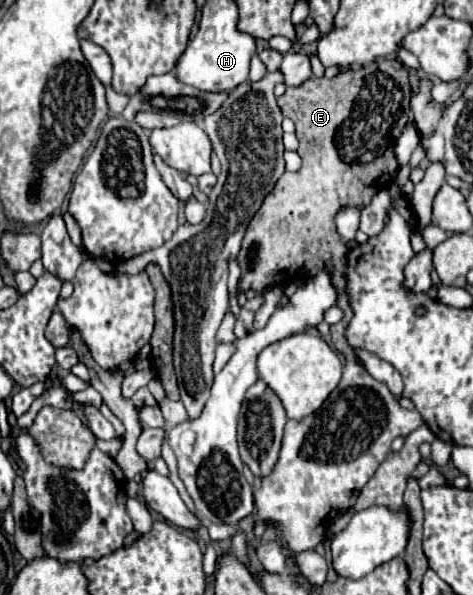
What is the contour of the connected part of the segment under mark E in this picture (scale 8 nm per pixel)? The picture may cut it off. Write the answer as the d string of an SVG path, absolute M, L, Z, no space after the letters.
M381 60L381 70L379 70L379 66L375 68L373 64L365 64L365 66L361 66L359 70L341 72L341 74L337 74L337 76L331 78L331 80L327 80L327 78L309 78L307 82L303 82L303 84L297 86L297 88L287 88L285 94L277 98L277 104L279 104L283 116L291 118L291 120L295 122L295 126L297 126L297 138L299 138L299 150L297 150L297 154L299 154L301 160L303 160L303 168L301 168L299 172L285 172L285 174L277 180L275 188L265 196L261 208L257 210L257 214L251 218L251 222L249 222L249 226L247 226L245 238L243 238L243 242L241 242L241 252L239 252L239 256L237 256L237 264L239 264L239 268L241 268L239 288L241 288L243 292L247 292L247 290L263 292L263 290L269 288L269 286L289 284L291 280L297 282L299 278L301 278L301 280L307 280L307 278L313 278L313 276L319 274L319 272L329 272L331 284L339 284L339 280L343 278L343 272L345 272L345 264L347 264L347 260L345 260L347 246L341 242L341 238L339 238L339 234L337 234L335 214L337 214L341 208L345 208L345 206L355 206L355 208L367 206L367 204L371 202L371 198L379 192L379 188L383 188L383 178L385 178L385 186L389 186L389 184L393 182L393 178L395 178L395 174L397 174L397 170L399 170L399 164L397 164L397 158L395 158L395 142L397 142L399 134L403 132L403 128L405 128L405 124L407 124L407 120L409 120L409 112L411 112L409 100L411 100L409 74L407 74L407 68L405 68L399 60Z

